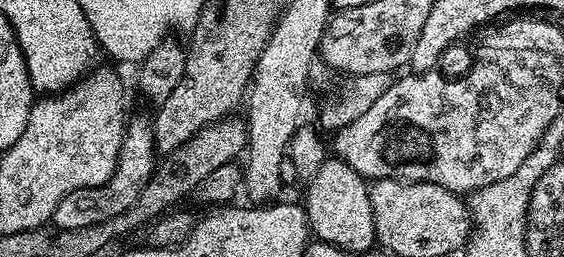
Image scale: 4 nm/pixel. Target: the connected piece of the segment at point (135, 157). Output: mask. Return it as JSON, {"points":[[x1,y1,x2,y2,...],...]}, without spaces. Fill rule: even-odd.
{"points":[[128,118,113,177,109,177,109,181,99,187,77,189,69,193,69,197,65,197,61,205,57,205,54,226,59,229,81,229,85,225,97,225,97,221,109,221,117,217,117,213,125,213,125,209,129,209,129,205,137,201,141,189,145,189,149,177,155,172,156,164,155,128,152,120]]}

